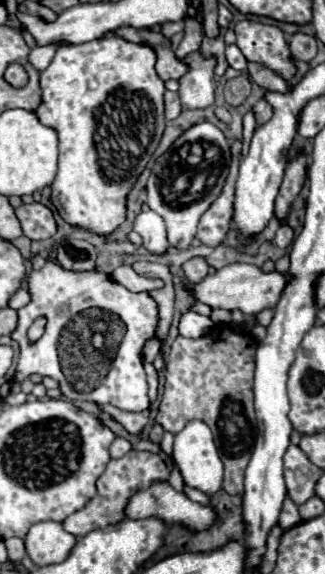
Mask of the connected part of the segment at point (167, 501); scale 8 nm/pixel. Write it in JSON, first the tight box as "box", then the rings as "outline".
{"box":[124,481,216,531],"outline":[[[156,481],[152,487],[136,491],[124,507],[124,517],[160,517],[166,523],[182,523],[194,531],[202,531],[216,521],[212,507],[190,501],[184,493],[174,491],[166,481]]]}

